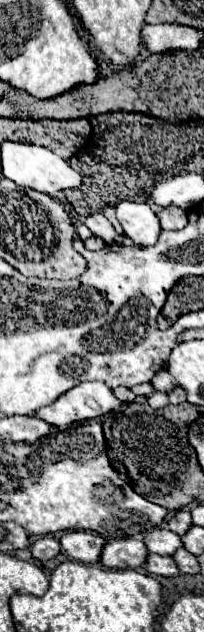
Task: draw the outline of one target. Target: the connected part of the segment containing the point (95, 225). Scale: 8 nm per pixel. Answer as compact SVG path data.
M93 213L93 215L89 215L89 217L85 218L84 224L91 229L93 235L101 237L101 239L108 245L137 246L137 244L129 239L129 237L125 237L125 235L117 235L115 229L113 229L113 225L111 225L111 223L107 221L107 217L101 215L101 213Z

